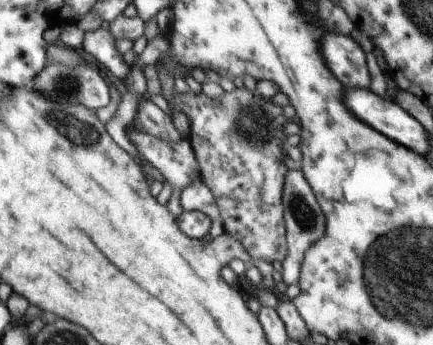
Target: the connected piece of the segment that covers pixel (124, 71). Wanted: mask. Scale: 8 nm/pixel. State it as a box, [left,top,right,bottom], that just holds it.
[83,27,132,79]

